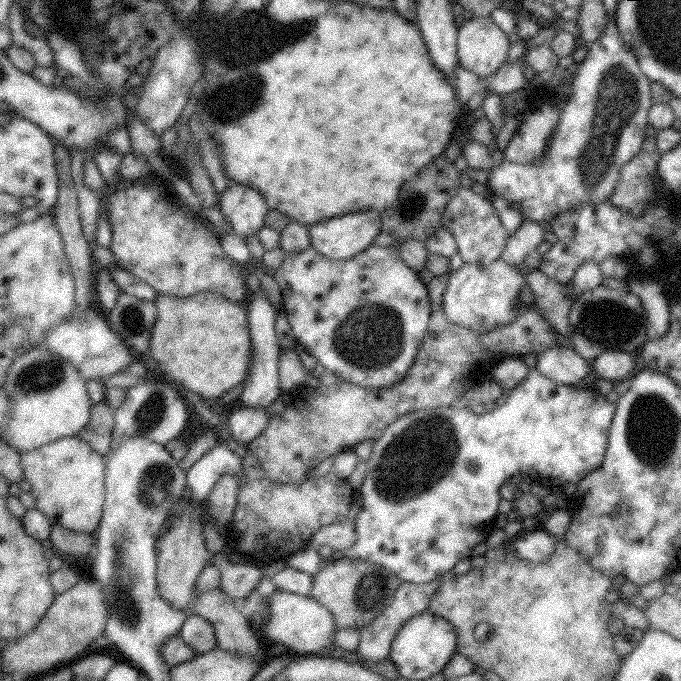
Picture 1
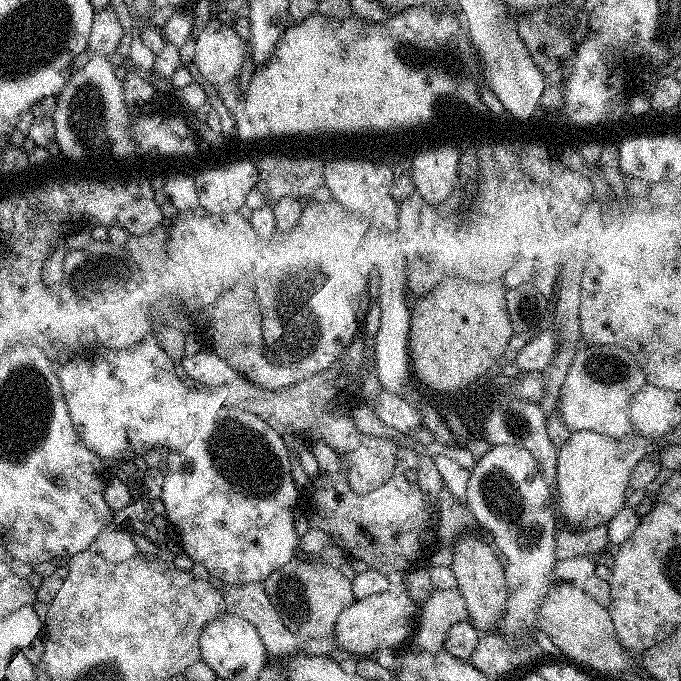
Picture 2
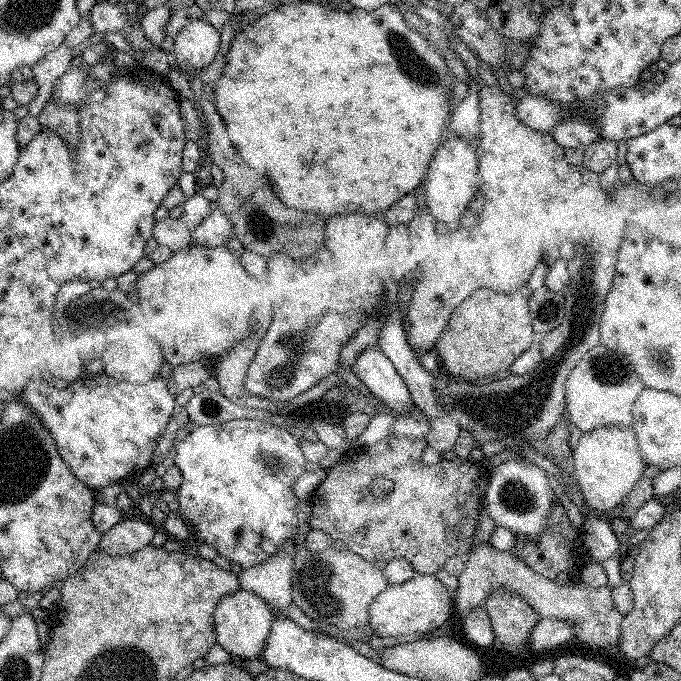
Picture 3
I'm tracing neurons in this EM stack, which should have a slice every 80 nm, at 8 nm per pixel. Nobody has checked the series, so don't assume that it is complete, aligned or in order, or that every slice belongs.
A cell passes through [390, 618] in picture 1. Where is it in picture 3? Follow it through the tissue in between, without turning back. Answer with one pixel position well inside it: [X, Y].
[270, 581]

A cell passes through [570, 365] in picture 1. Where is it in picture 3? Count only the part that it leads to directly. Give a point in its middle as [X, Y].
[138, 360]

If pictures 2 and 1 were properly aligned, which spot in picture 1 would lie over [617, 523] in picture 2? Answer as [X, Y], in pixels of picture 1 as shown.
[40, 520]

